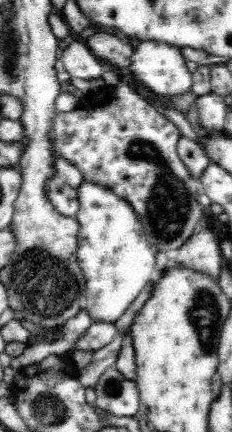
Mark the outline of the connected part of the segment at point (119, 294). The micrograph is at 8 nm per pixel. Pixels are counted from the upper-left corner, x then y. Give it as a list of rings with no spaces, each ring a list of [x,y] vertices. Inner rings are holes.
[[[86,178],[76,191],[79,201],[75,216],[79,221],[76,260],[86,278],[86,311],[95,322],[114,323],[151,281],[156,250],[148,241],[138,214],[124,198]]]

